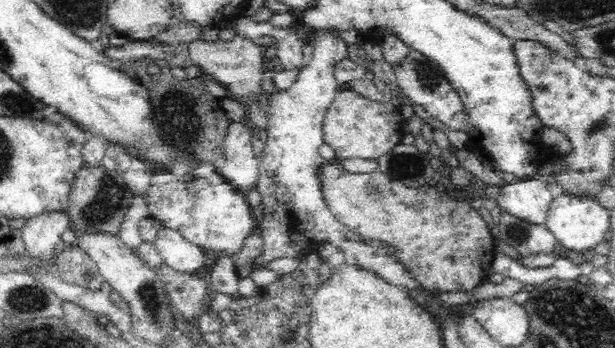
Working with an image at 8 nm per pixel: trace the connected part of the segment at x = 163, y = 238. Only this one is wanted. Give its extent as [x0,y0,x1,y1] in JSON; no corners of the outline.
[154,226,217,276]

